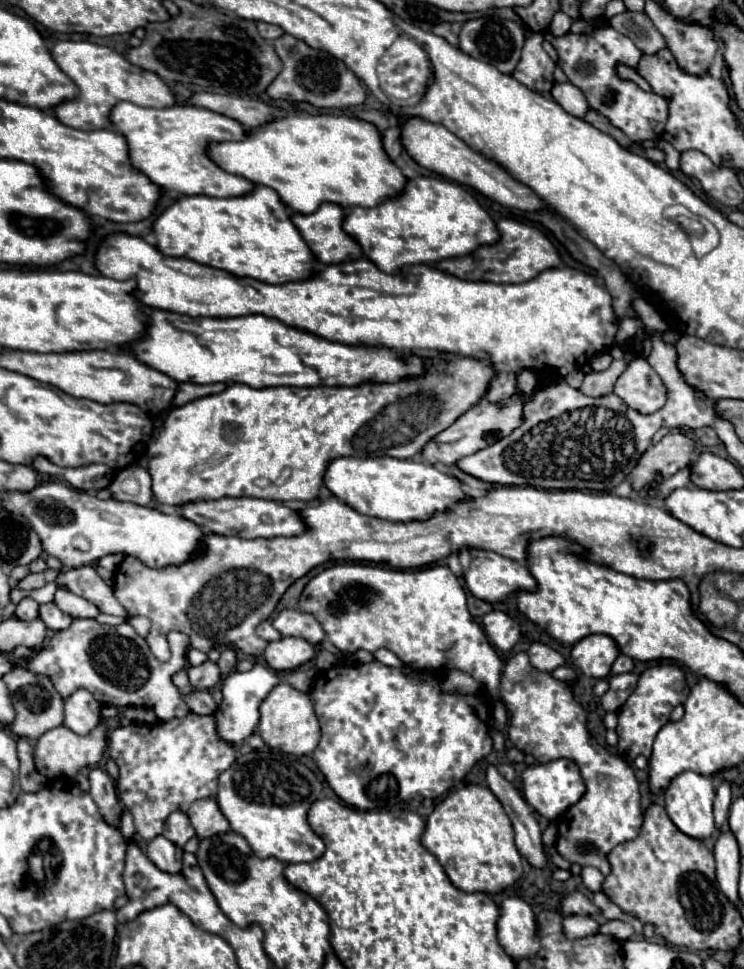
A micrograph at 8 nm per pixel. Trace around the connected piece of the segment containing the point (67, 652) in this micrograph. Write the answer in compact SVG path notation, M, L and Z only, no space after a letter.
M78 618L68 630L56 632L52 636L52 646L42 648L24 666L38 676L50 678L58 694L66 700L76 690L88 690L100 704L126 706L148 706L160 720L184 718L190 714L182 692L174 686L172 676L186 666L188 638L184 634L172 632L170 650L172 658L160 662L150 652L146 640L136 634L136 630L124 622L120 626L104 626L96 620Z

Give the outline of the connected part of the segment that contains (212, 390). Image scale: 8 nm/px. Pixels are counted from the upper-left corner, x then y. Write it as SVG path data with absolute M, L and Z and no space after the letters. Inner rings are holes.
M192 382L180 384L172 406L182 406L182 404L188 404L190 400L196 400L196 398L202 398L202 396L210 396L210 394L218 394L224 388L226 388L226 384L220 384L220 382L218 384L192 384Z

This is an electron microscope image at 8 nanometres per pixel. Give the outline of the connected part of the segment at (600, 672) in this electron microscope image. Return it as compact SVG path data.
M594 634L586 636L572 646L570 660L572 666L588 678L606 678L610 666L618 656L618 648L610 636Z

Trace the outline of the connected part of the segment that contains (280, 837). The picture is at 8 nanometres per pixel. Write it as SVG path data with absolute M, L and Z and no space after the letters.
M238 750L238 756L234 764L220 774L218 778L218 806L226 820L230 822L232 832L246 838L252 852L258 858L278 858L284 864L290 862L312 862L324 854L324 842L306 822L306 814L310 810L310 804L322 796L322 784L318 778L296 758L282 754L282 752L270 752L270 750Z

